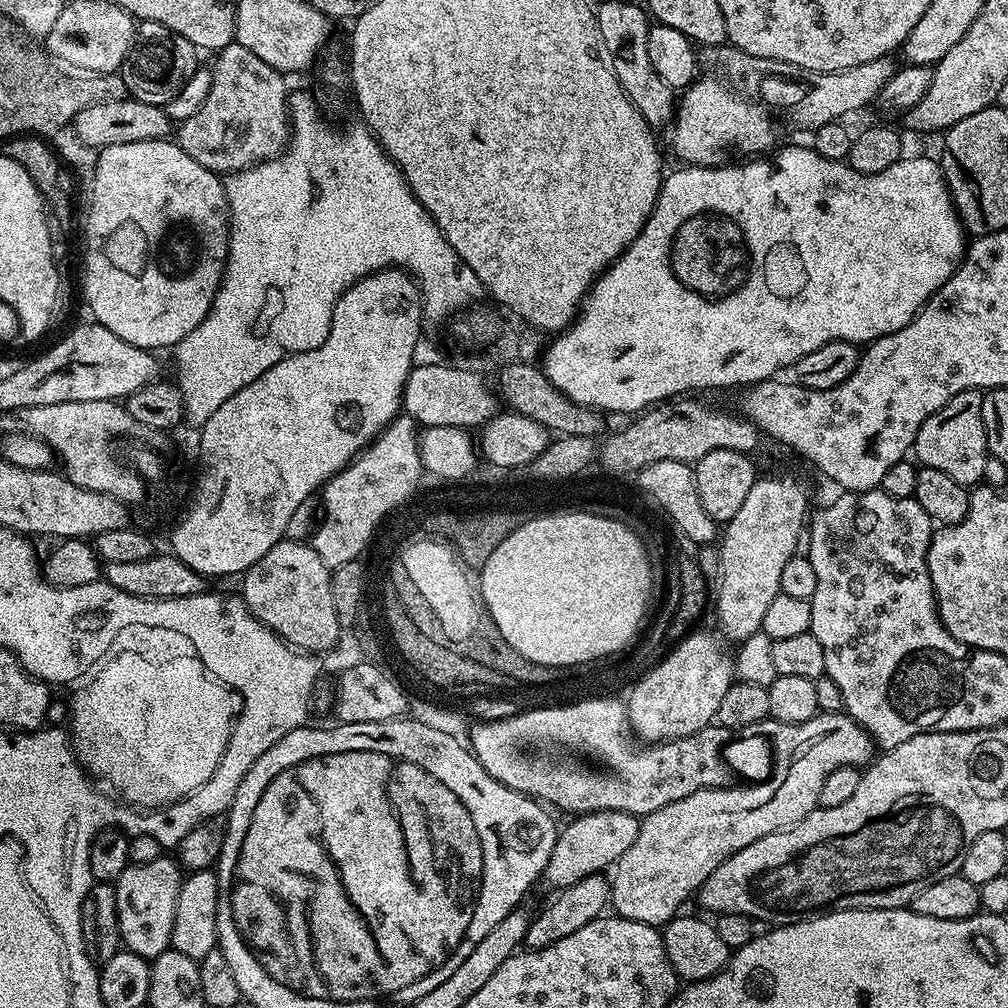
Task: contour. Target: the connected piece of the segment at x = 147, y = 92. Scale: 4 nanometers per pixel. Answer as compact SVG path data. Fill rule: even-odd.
M139 21L138 31L134 36L132 49L128 57L118 69L118 74L124 79L127 95L133 100L141 100L147 104L168 104L170 98L190 82L190 78L196 73L198 67L198 49L182 34L174 34L162 22Z

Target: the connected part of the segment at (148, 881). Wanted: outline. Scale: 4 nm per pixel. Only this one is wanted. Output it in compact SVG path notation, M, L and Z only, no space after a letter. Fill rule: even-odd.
M161 858L145 864L129 864L114 882L120 943L125 949L151 962L169 951L174 930L174 906L182 883L177 863Z

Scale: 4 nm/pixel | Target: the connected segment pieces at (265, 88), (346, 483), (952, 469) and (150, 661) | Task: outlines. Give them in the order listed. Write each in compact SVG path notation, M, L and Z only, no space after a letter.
M235 42L219 49L215 56L216 64L211 65L212 81L205 101L190 118L179 121L174 140L194 162L217 174L231 174L274 156L285 143L285 77L266 66L258 54Z
M401 414L347 468L324 485L322 514L328 517L328 524L320 520L316 537L310 540L322 562L329 560L337 564L337 561L348 560L367 540L377 517L403 500L409 489L419 489L420 476L424 475L417 422L414 417Z
M967 388L965 392L954 394L950 402L942 406L942 410L930 414L930 418L922 422L916 435L915 459L925 468L942 470L942 474L950 474L954 482L965 486L979 485L984 479L983 466L990 457L986 430L982 422L983 401L984 392L981 389Z
M144 618L128 621L117 630L114 638L106 645L106 651L99 663L95 665L94 671L76 687L71 689L73 690L72 701L68 704L68 724L66 723L76 761L84 760L81 767L88 764L88 768L92 768L96 776L104 776L104 780L112 780L112 784L116 784L116 788L120 788L120 792L124 792L128 800L136 800L136 804L164 804L164 800L176 801L176 796L181 796L185 800L186 797L192 795L194 790L198 790L198 786L205 784L210 774L214 774L214 770L218 770L222 762L224 751L230 742L232 725L235 724L240 708L244 704L244 700L236 689L230 687L229 684L224 684L204 665L196 640L192 640L188 632L180 632L179 628L172 628L172 625L163 624L160 620Z

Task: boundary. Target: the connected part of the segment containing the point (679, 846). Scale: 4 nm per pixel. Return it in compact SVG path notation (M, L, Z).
M826 712L817 714L814 718L810 718L810 722L802 722L801 724L779 724L777 720L767 718L759 722L759 731L763 735L771 739L771 745L774 749L774 767L771 776L760 783L753 783L751 786L742 786L746 788L732 788L733 786L725 786L722 788L703 788L689 796L681 796L679 798L669 799L666 806L662 806L658 810L647 813L640 820L640 829L638 830L638 838L634 838L634 846L630 846L630 850L626 850L626 854L622 854L622 858L617 860L614 865L614 871L610 876L610 908L615 915L633 920L634 922L642 922L643 924L651 924L653 926L663 926L681 911L680 908L684 904L684 899L691 892L699 893L705 887L705 884L714 874L714 870L718 870L718 866L722 866L722 862L726 862L726 858L730 858L734 854L738 854L738 850L742 850L746 846L750 846L754 842L758 842L758 838L766 838L766 834L774 834L781 832L783 828L794 826L802 818L806 818L806 814L810 814L818 807L818 794L822 790L822 782L826 782L826 778L830 778L830 774L834 774L834 770L839 768L860 768L867 765L873 759L872 744L874 748L874 736L867 728L857 720L853 720L851 716L844 712Z

